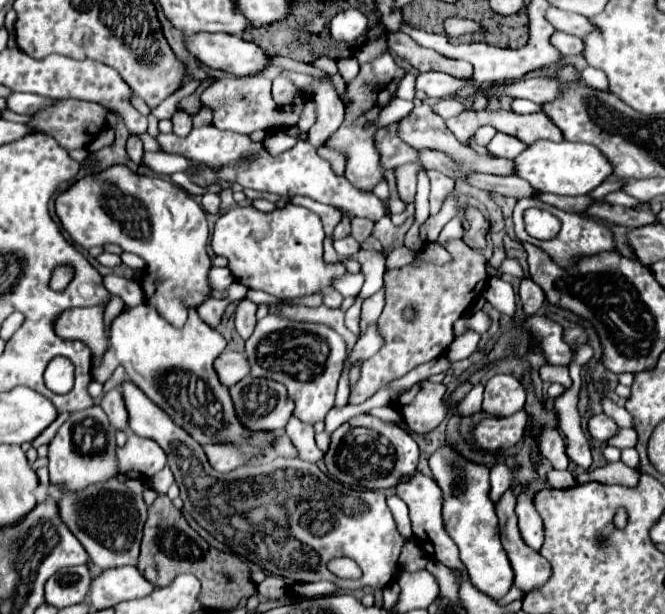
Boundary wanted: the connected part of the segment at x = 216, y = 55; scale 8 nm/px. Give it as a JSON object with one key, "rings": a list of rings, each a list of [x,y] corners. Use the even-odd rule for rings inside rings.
{"rings":[[[192,34],[184,40],[184,46],[202,64],[236,76],[246,76],[266,66],[266,54],[256,44],[234,34]]]}

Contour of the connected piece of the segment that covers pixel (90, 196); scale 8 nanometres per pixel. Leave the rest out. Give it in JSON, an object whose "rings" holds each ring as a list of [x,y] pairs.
{"rings":[[[112,166],[104,172],[96,172],[84,176],[74,182],[64,194],[56,198],[56,214],[70,234],[70,238],[82,248],[102,246],[102,244],[118,244],[124,252],[132,252],[146,262],[144,274],[140,278],[140,286],[144,290],[144,302],[156,306],[156,312],[168,320],[172,326],[184,326],[188,320],[188,310],[196,310],[208,298],[212,298],[212,288],[208,282],[208,272],[212,268],[212,260],[206,252],[208,242],[208,224],[206,212],[196,204],[188,192],[172,182],[162,178],[148,178],[134,174],[126,166]]]}

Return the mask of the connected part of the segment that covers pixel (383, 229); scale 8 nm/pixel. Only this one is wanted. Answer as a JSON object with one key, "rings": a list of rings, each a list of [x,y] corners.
{"rings":[[[384,216],[375,223],[372,236],[381,241],[385,257],[388,257],[393,249],[403,246],[404,236],[413,222],[414,217],[411,216],[402,226],[396,227],[387,216]]]}

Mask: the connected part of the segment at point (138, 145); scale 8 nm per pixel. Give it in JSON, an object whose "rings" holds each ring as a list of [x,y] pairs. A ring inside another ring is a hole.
{"rings":[[[132,134],[126,142],[126,152],[130,156],[130,160],[134,160],[136,164],[142,164],[142,142],[136,138],[136,134]]]}

